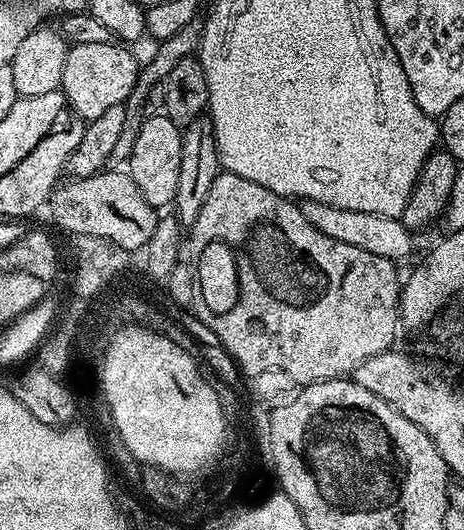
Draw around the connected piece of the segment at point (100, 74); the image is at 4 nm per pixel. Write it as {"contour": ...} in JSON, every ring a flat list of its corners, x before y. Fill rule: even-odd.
{"contour":[[119,42,72,43,68,47,61,91,80,120,90,122,101,118,105,110,118,104,123,105,129,98,138,78,140,65,135,64,134,58,123,48,126,47]]}

